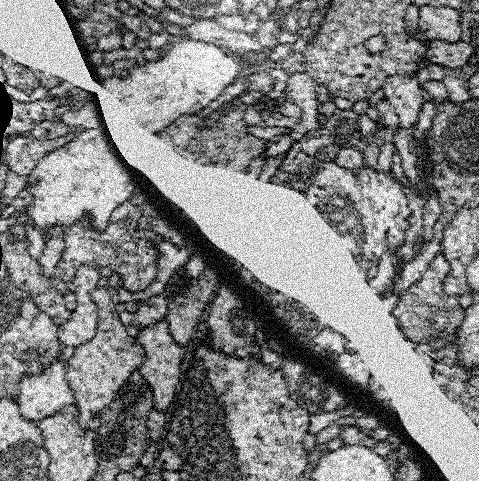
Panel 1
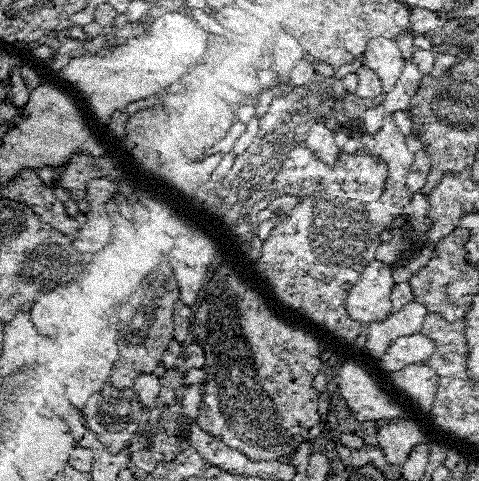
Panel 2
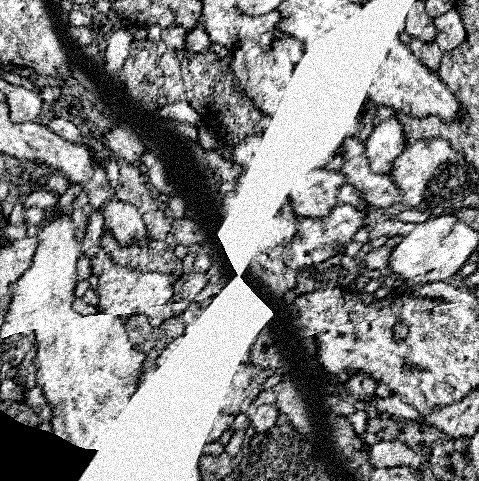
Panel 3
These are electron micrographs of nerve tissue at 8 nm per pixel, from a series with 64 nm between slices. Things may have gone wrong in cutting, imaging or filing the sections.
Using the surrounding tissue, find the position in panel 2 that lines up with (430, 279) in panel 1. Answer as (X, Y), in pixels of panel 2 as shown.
(451, 243)

